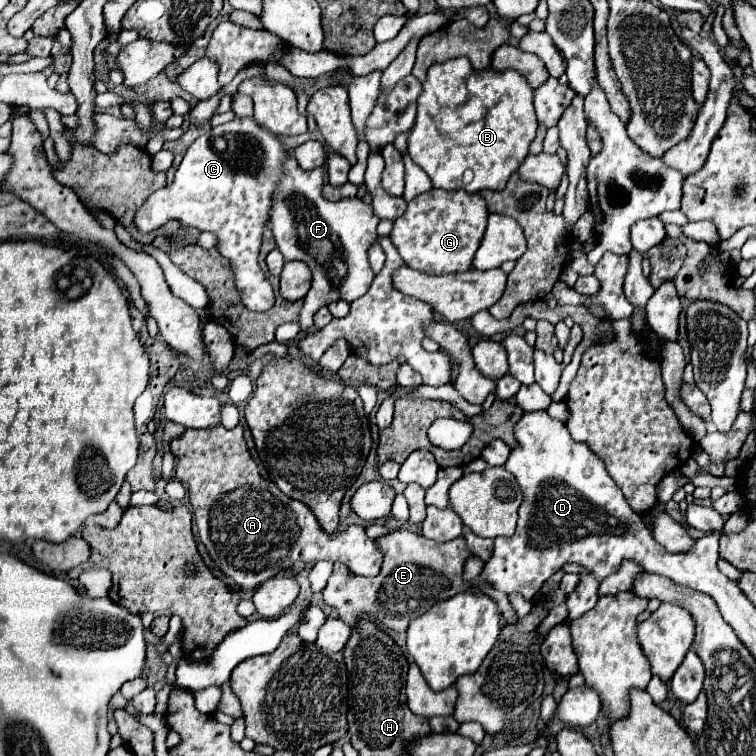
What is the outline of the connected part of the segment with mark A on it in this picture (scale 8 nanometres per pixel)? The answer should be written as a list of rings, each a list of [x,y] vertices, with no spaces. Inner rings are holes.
[[[219,424],[185,432],[171,442],[171,452],[177,456],[175,476],[187,486],[197,528],[201,528],[201,542],[225,576],[239,584],[243,592],[253,592],[259,584],[287,570],[287,566],[293,568],[297,562],[343,562],[355,574],[379,574],[383,552],[377,540],[365,534],[363,526],[349,526],[343,534],[329,536],[321,530],[313,512],[303,502],[279,490],[267,490],[269,482],[257,472],[241,424],[233,430]],[[227,492],[233,492],[233,498],[221,498]]]

